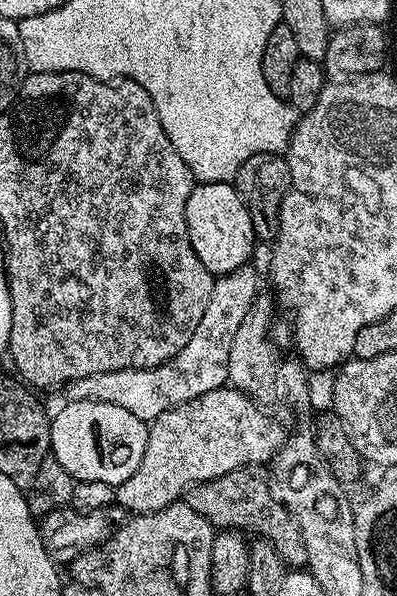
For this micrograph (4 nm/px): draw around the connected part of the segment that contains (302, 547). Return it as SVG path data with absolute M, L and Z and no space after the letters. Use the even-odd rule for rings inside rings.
M259 466L239 467L222 477L214 477L205 483L196 483L188 488L186 501L194 513L202 513L216 529L237 529L270 541L282 557L285 565L292 569L308 566L306 541L298 529L294 516L276 500L267 474Z

